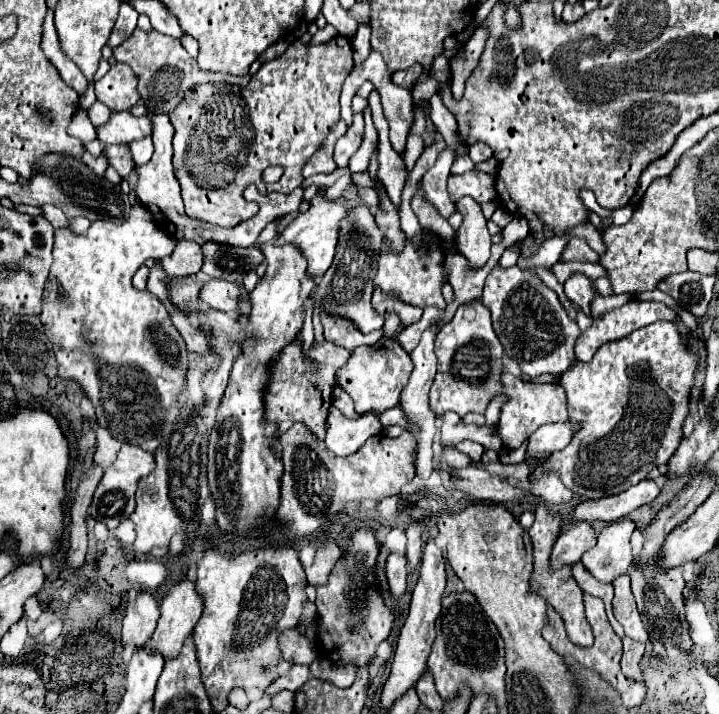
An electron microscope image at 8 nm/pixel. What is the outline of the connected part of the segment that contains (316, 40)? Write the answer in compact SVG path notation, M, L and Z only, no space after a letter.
M327 24L325 28L319 28L319 30L317 30L317 34L313 36L311 44L323 44L323 42L329 42L329 40L335 38L335 36L337 36L335 28L331 28L331 24Z

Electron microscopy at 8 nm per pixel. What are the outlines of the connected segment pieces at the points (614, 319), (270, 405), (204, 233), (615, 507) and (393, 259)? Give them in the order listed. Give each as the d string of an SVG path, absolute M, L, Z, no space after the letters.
M629 300L629 302L623 304L621 308L613 308L611 312L605 312L605 314L601 314L601 316L591 316L591 318L593 318L593 324L591 324L585 332L581 332L581 334L579 334L579 340L575 342L575 358L579 358L581 362L591 360L593 354L595 354L603 344L607 344L607 342L611 342L611 340L619 340L619 338L623 338L623 336L629 336L633 330L639 330L639 328L643 328L643 326L647 326L647 324L651 324L651 322L657 322L657 320L669 320L669 322L677 324L679 334L683 336L683 344L685 344L685 346L689 346L689 340L691 340L689 330L687 330L683 324L679 324L677 314L675 314L671 308L667 308L663 302Z
M291 342L281 350L279 360L273 364L271 382L265 396L265 418L269 422L277 422L277 434L287 432L291 424L303 422L319 440L324 440L326 435L327 414L331 406L331 392L335 386L335 370L341 368L349 358L347 348L341 348L333 342L315 342L315 360L305 360L301 342Z
M151 114L151 136L153 136L153 158L145 164L145 166L137 166L137 184L135 184L135 194L139 198L139 202L155 216L155 220L167 230L171 232L177 240L193 240L197 244L203 242L217 242L223 246L249 246L247 242L247 222L239 224L237 228L219 228L219 226L209 226L197 220L189 220L189 216L183 212L183 200L181 200L181 188L179 182L173 174L173 148L171 148L171 140L173 140L173 124L169 120L169 114Z
M641 480L639 484L615 494L615 496L603 496L599 500L585 500L577 504L571 510L573 520L603 520L603 522L615 522L619 518L625 518L629 512L637 510L643 504L651 504L661 494L661 488L655 484L655 480Z
M421 228L421 250L413 250L411 242L405 246L405 250L401 254L395 254L389 250L389 244L383 244L383 252L379 258L379 270L375 276L375 284L381 286L385 292L395 290L397 298L413 304L413 306L437 306L437 308L445 308L445 300L441 294L441 284L447 282L447 272L443 268L443 254L439 250L439 238Z

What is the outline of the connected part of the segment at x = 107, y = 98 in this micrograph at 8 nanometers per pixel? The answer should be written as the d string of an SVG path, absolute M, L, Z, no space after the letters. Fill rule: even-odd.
M121 62L113 64L101 80L95 80L95 96L109 110L131 110L141 100L137 91L137 76L133 74L131 66Z

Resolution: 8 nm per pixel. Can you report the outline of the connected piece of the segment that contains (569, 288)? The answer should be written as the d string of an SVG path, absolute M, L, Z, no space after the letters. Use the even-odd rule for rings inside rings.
M579 272L571 274L571 276L565 280L563 290L565 290L565 296L567 296L573 304L577 304L577 306L581 308L581 312L585 312L587 316L591 314L591 312L589 312L589 302L593 300L595 292L593 292L591 280L589 280L587 276L583 276L583 274L579 274Z

